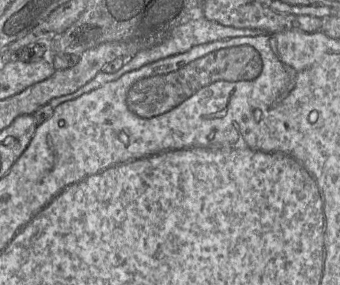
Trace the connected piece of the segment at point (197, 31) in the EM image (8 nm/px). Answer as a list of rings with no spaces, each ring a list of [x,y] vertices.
[[[199,17],[199,18],[192,18],[190,21],[183,23],[177,27],[175,27],[171,33],[170,36],[161,44],[156,45],[152,48],[140,51],[133,57],[129,58],[126,63],[116,72],[113,73],[104,73],[100,71],[99,73],[96,74],[96,76],[90,80],[88,83],[86,83],[84,86],[79,88],[73,93],[66,94],[57,98],[53,98],[50,100],[48,103],[53,109],[55,109],[58,105],[70,101],[73,99],[76,99],[80,97],[81,95],[88,93],[103,84],[114,81],[119,79],[122,75],[124,75],[127,72],[133,71],[140,69],[141,67],[156,62],[158,60],[174,56],[177,54],[185,53],[189,51],[192,47],[214,42],[214,41],[219,41],[219,40],[225,40],[225,39],[230,39],[234,37],[242,37],[242,36],[255,36],[260,33],[264,33],[261,30],[256,30],[256,29],[248,29],[248,28],[234,28],[230,26],[223,26],[219,23],[210,21],[206,19],[205,17]]]

